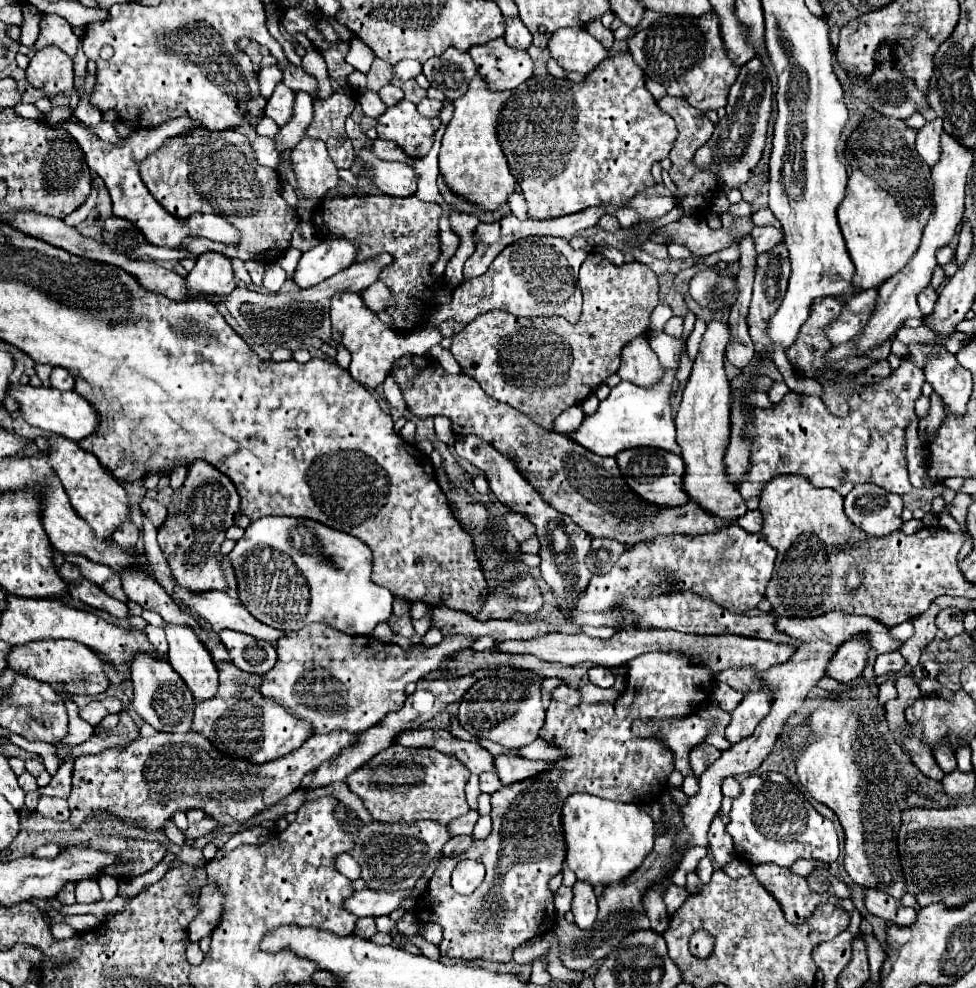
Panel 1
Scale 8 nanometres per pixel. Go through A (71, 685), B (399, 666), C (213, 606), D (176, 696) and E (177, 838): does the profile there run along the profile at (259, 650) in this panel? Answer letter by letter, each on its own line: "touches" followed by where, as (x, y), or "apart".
A: apart
B: touches (275, 663)
C: touches (249, 634)
D: apart
E: apart

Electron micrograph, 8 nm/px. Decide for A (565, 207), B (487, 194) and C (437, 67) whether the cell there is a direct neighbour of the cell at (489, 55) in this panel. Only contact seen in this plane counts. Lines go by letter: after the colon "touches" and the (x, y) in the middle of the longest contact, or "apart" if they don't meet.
A: touches (522, 83)
B: touches (489, 86)
C: touches (473, 61)

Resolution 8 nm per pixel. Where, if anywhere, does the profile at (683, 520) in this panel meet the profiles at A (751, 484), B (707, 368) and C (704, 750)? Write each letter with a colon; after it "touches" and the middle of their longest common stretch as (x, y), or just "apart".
A: apart
B: touches (708, 512)
C: apart

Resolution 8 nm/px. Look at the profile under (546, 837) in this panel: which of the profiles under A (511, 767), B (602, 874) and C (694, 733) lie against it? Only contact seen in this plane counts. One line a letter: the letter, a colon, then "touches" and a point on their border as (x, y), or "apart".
A: touches (531, 777)
B: touches (591, 794)
C: touches (655, 737)

